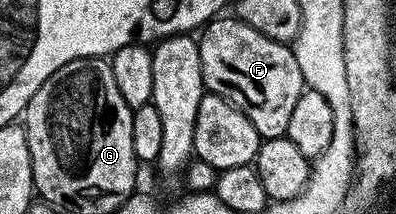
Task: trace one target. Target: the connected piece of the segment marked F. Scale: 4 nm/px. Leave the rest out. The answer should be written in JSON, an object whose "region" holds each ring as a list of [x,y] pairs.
{"region":[[[215,17],[201,28],[198,48],[202,85],[209,94],[224,97],[258,130],[263,140],[280,139],[288,129],[292,109],[300,101],[304,84],[293,50],[277,43],[237,17]]]}

